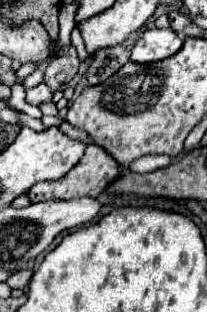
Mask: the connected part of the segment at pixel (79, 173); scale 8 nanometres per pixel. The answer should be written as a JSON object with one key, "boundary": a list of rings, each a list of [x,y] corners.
{"boundary":[[[89,144],[85,156],[75,164],[75,170],[59,182],[39,182],[29,190],[31,202],[43,202],[51,198],[69,200],[77,196],[97,198],[111,180],[119,176],[121,168],[117,160],[97,144]]]}

